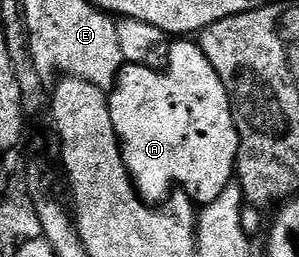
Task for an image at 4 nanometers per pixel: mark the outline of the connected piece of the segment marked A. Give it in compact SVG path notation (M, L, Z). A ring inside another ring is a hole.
M195 41L172 42L169 47L170 51L171 56L167 59L167 71L154 71L155 67L151 65L124 66L109 95L111 120L113 121L115 135L119 138L119 149L123 152L123 166L127 168L127 173L131 176L131 182L135 184L135 190L151 205L162 204L172 194L170 191L174 183L180 183L188 191L184 191L188 196L209 195L207 197L216 197L233 183L233 176L236 174L239 161L239 134L235 128L235 113L231 110L231 98L227 96L227 87L221 81L221 77L217 77L213 65L209 65L209 57L205 57L205 53L199 47L198 42Z

